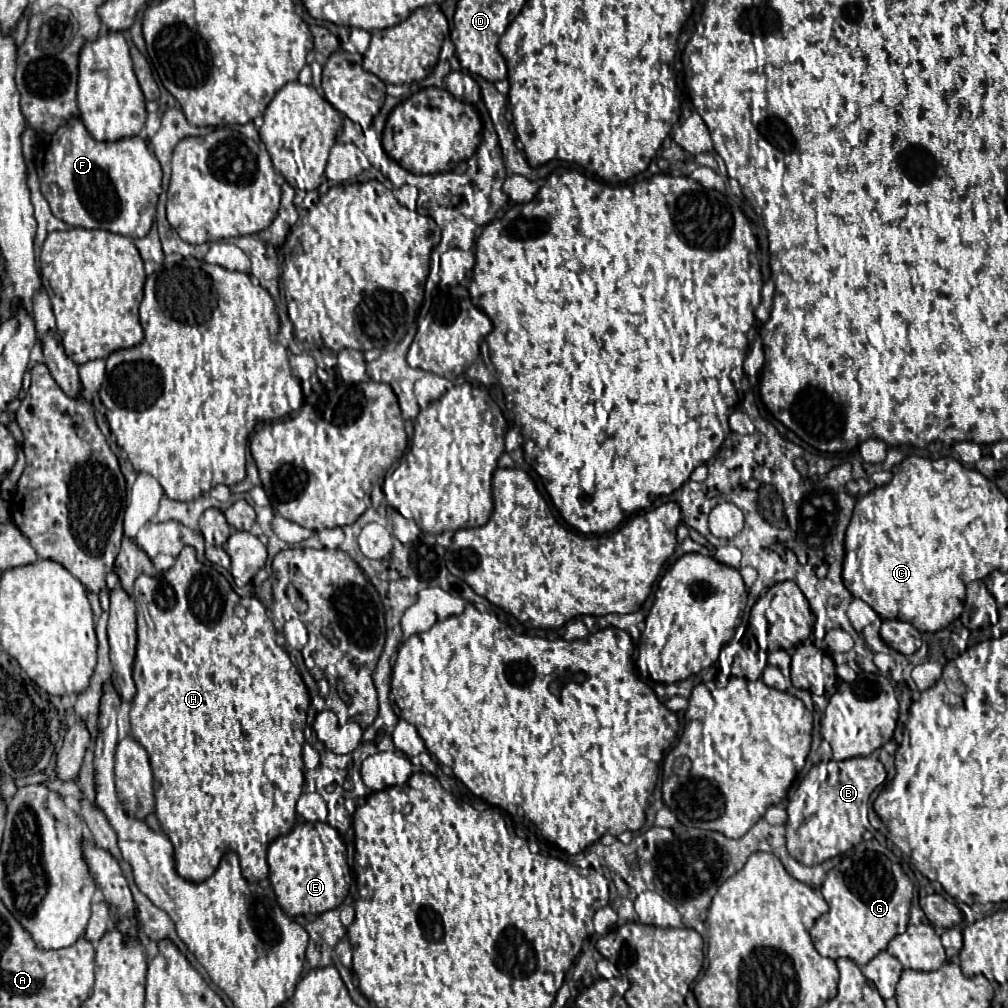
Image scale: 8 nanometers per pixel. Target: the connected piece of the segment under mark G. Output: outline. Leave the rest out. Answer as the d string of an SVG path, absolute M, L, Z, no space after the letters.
M871 850L847 854L839 866L827 872L821 892L829 904L829 912L815 922L809 934L817 952L831 960L851 958L859 966L865 966L887 948L893 936L903 934L909 924L913 884L903 868L883 854Z

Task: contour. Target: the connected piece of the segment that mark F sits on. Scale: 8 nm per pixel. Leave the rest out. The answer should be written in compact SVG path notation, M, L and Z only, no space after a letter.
M73 116L51 134L38 175L53 216L69 226L101 228L121 236L143 238L153 224L163 174L155 154L141 136L99 142L87 132L83 120Z

